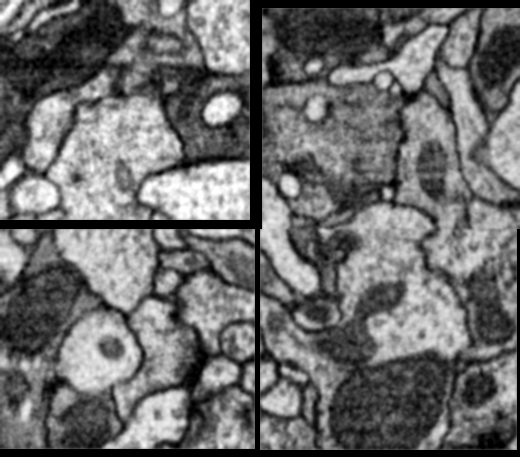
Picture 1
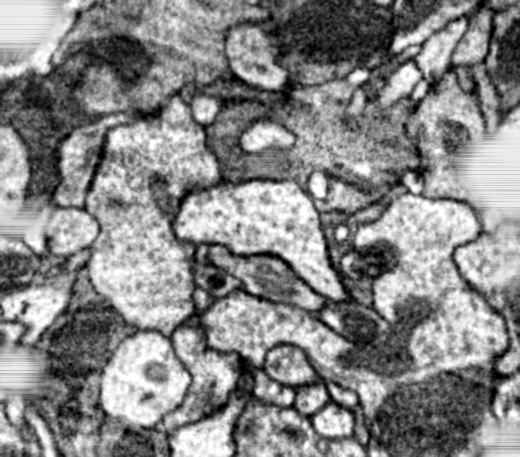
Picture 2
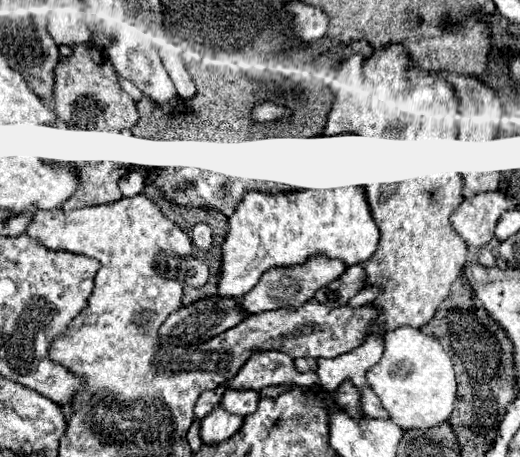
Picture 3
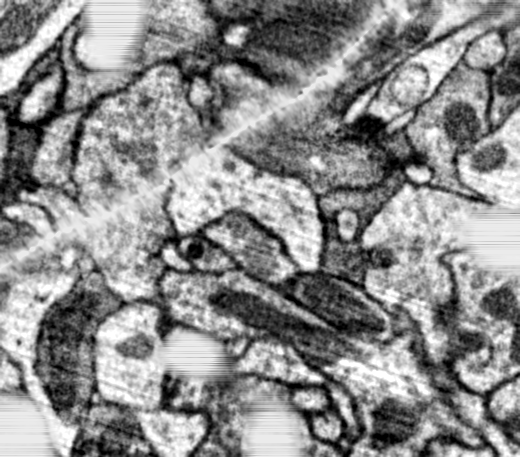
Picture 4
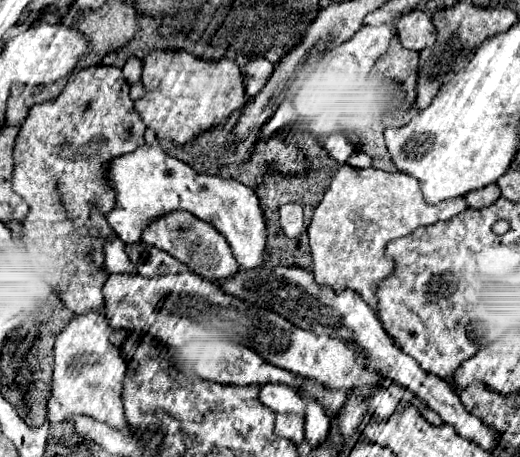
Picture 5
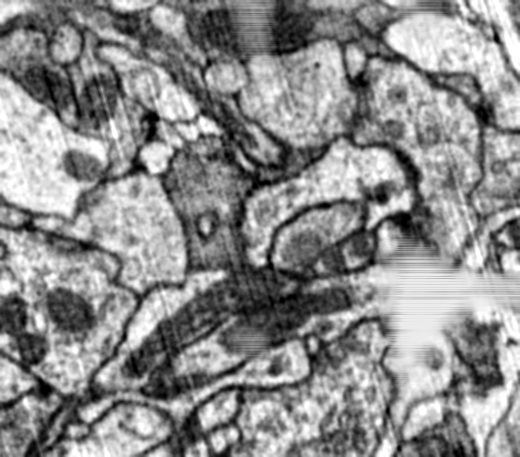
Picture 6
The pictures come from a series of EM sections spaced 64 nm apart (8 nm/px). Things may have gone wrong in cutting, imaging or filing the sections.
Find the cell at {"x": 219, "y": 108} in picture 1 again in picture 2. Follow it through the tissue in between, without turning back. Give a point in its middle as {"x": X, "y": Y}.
{"x": 263, "y": 134}

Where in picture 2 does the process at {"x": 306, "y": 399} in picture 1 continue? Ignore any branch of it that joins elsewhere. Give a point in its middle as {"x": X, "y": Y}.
{"x": 363, "y": 436}

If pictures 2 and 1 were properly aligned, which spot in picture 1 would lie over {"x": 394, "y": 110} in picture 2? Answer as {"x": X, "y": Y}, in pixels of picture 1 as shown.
{"x": 370, "y": 113}

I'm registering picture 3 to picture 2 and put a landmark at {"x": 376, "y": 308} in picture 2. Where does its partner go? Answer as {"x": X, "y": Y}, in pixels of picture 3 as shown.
{"x": 174, "y": 313}

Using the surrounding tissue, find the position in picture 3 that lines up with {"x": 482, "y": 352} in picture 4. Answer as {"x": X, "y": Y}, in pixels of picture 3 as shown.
{"x": 63, "y": 364}

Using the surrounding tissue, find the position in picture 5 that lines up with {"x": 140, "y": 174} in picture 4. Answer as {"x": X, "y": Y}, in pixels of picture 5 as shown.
{"x": 87, "y": 178}

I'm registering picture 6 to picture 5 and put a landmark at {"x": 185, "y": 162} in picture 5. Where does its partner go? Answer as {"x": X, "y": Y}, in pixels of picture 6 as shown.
{"x": 307, "y": 161}

